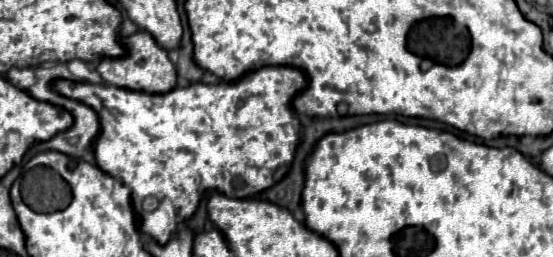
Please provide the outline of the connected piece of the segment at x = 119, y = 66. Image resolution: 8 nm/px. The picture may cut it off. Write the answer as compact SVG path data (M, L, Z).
M138 32L124 40L128 54L124 58L102 58L98 72L106 84L114 84L120 88L146 92L146 94L166 94L176 88L176 66L170 62L168 52L158 46L158 42L148 32Z

